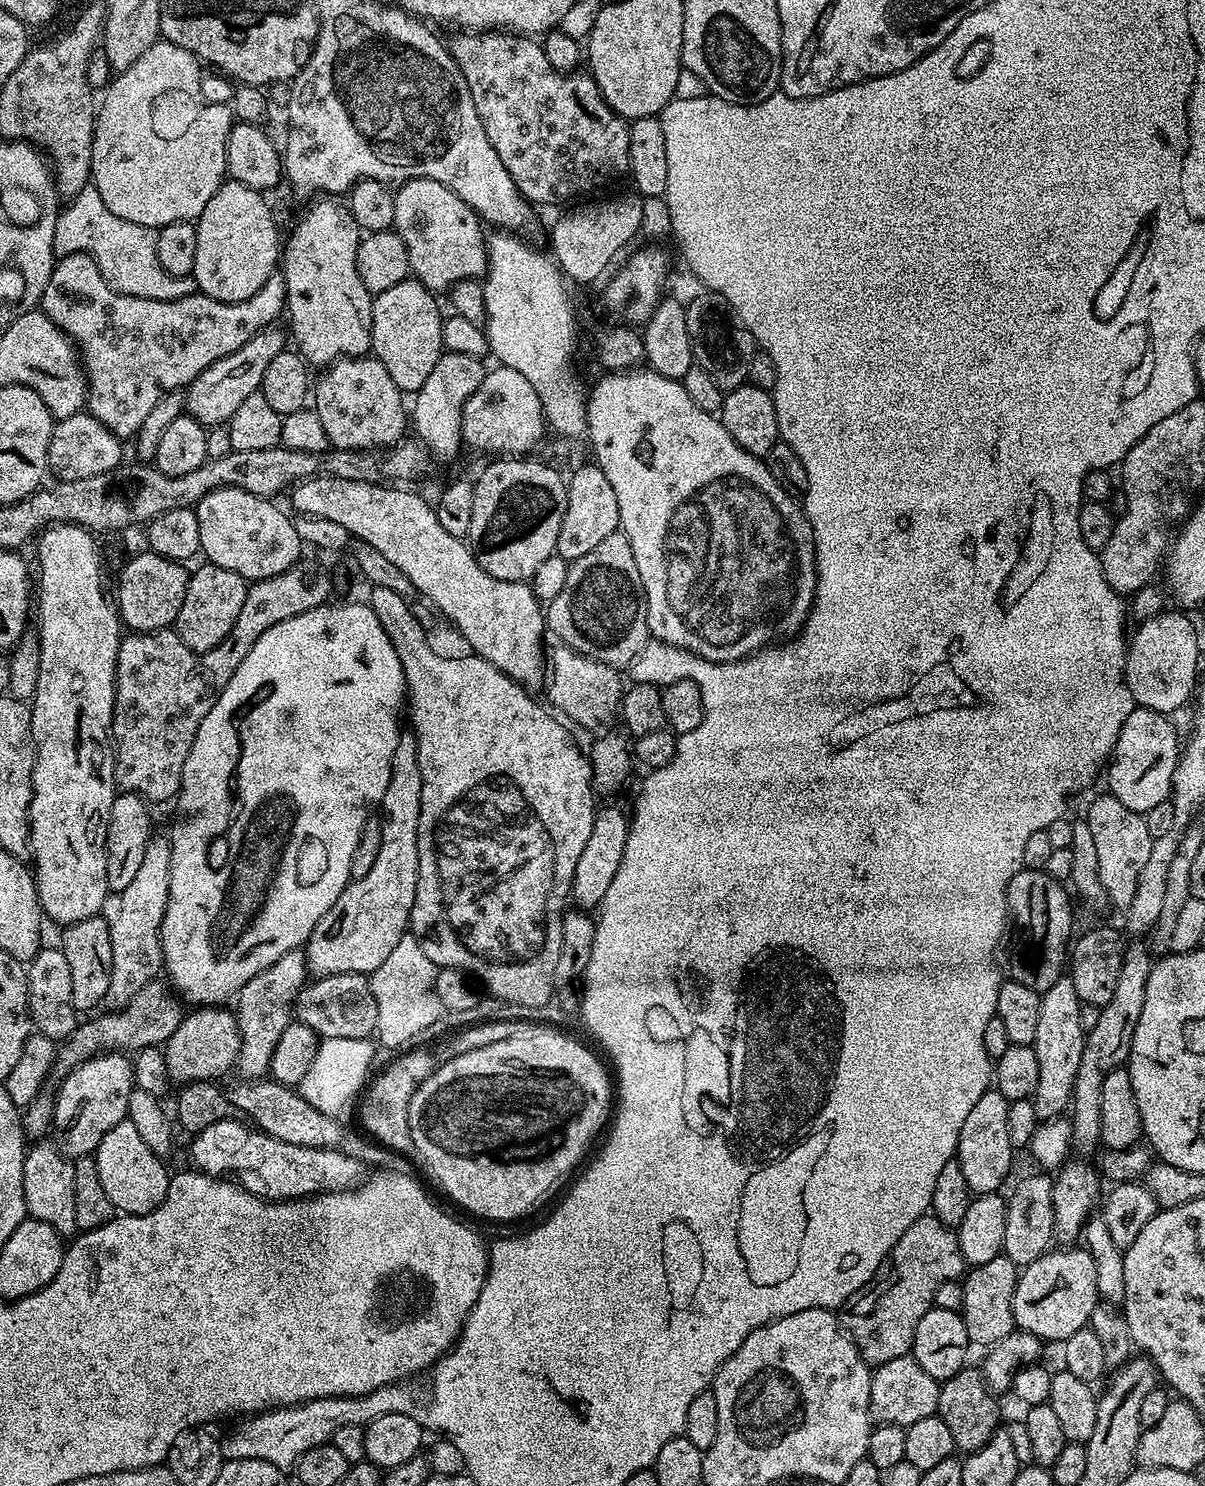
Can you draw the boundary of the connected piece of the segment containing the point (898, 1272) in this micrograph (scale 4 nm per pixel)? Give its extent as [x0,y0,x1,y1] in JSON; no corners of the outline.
[839,1216,966,1366]

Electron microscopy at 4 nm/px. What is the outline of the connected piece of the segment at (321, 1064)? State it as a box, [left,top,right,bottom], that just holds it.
[298,1038,372,1117]

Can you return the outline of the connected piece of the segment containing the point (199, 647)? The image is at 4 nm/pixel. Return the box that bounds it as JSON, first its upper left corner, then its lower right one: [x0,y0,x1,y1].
[174,563,249,652]

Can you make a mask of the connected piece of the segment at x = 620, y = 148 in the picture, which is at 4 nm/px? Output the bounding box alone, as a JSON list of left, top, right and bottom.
[447,30,630,205]

